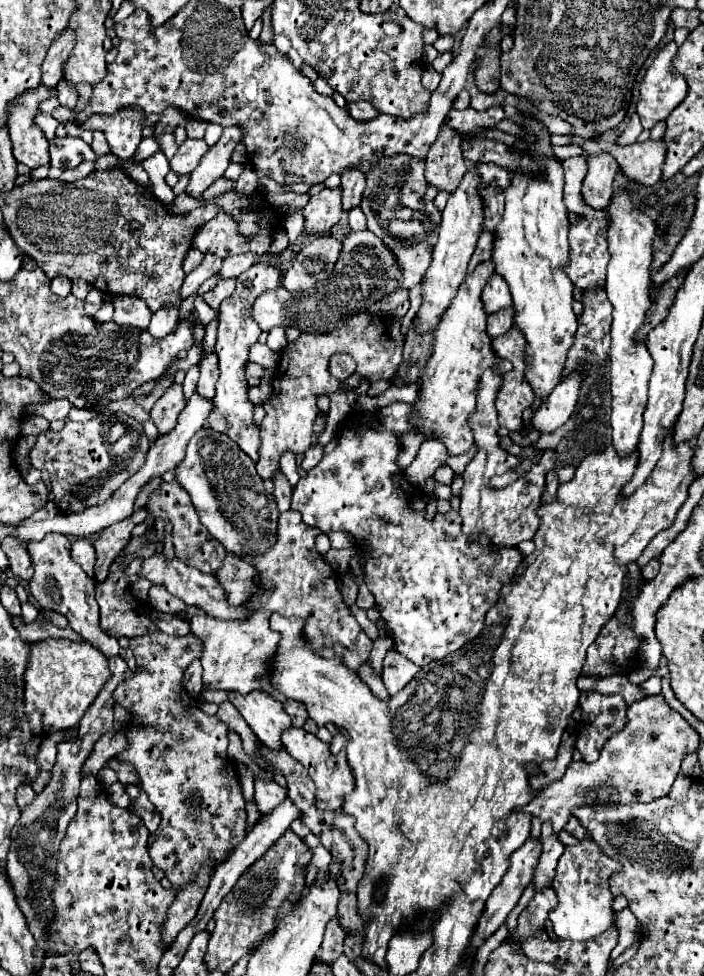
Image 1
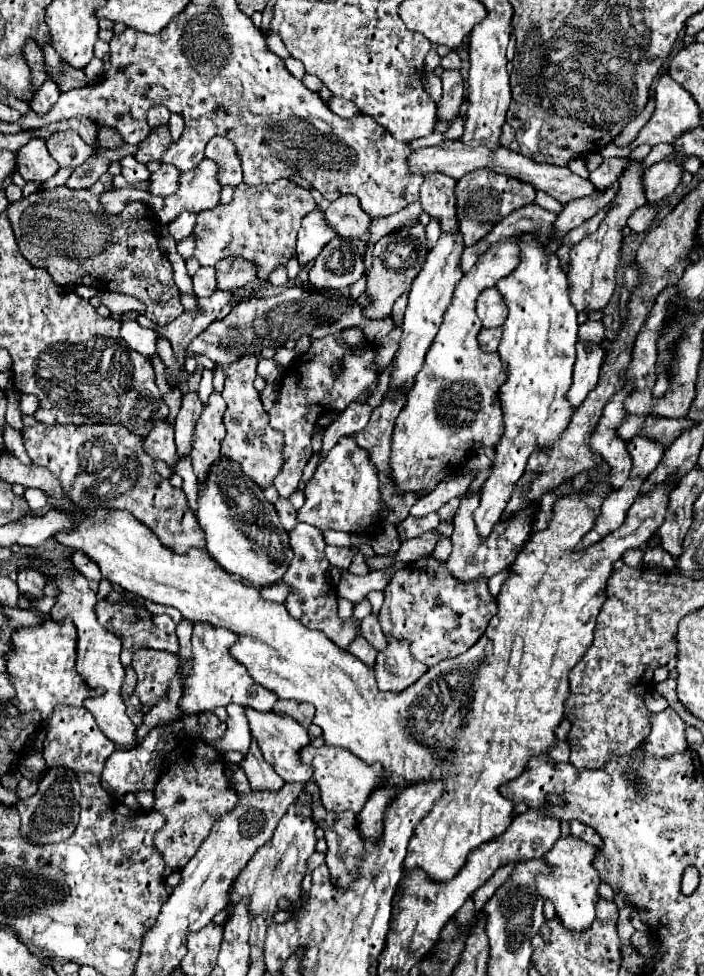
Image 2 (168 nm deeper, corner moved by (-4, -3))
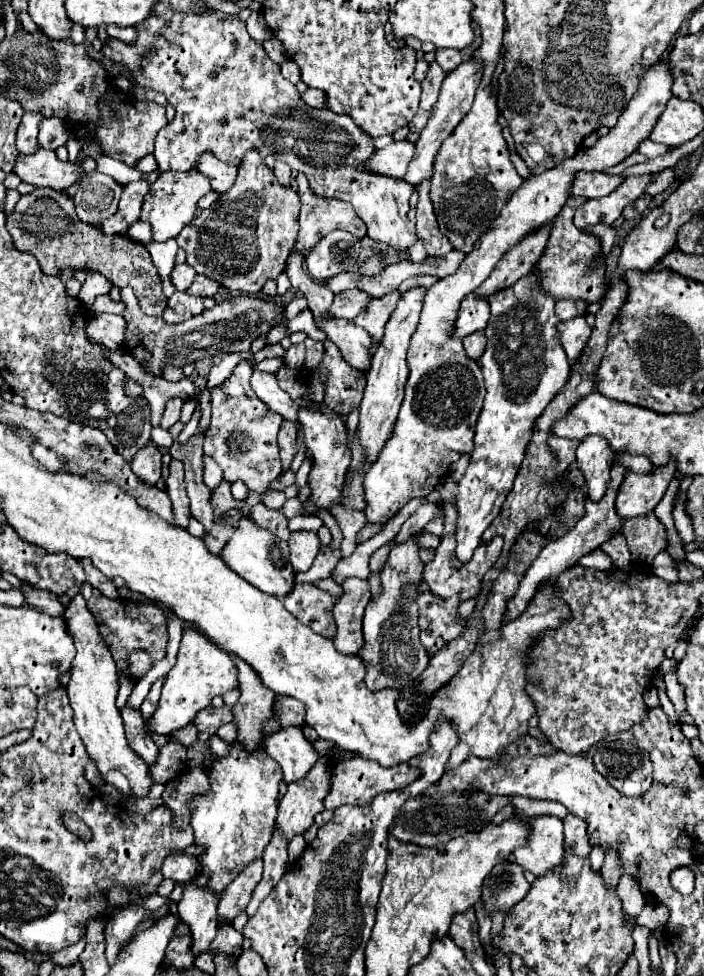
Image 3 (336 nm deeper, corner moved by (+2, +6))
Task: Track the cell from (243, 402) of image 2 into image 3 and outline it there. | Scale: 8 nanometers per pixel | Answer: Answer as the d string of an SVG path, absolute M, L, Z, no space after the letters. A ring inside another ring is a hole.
M240 362L234 374L218 388L210 392L212 400L212 422L204 438L204 454L212 456L224 472L226 482L242 480L250 490L264 494L272 480L282 474L282 464L278 456L276 436L282 424L282 416L270 412L264 402L252 394L250 388L252 368L248 362Z

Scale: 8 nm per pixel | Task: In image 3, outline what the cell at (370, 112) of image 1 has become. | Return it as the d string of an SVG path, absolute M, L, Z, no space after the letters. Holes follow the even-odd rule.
M308 88L308 90L302 94L302 98L304 98L304 104L308 104L308 106L312 106L312 108L324 108L324 96L320 94L320 90Z

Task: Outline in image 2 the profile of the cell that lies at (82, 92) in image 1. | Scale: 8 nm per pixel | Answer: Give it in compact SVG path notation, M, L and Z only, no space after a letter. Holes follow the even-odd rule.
M94 57L92 61L85 67L84 72L89 80L89 83L96 83L97 78L99 79L98 74L103 74L103 65L104 62L102 59Z

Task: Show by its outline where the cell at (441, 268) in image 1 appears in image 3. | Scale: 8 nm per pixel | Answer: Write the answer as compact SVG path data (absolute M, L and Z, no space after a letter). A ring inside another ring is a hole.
M412 288L406 294L402 294L398 308L390 316L386 324L386 332L382 336L382 342L374 354L372 368L366 372L366 388L364 388L364 398L360 402L360 422L358 422L358 434L360 434L360 446L366 452L366 464L362 466L362 472L368 472L370 464L378 460L378 454L382 452L386 440L392 434L394 422L398 418L400 402L404 398L404 382L408 380L408 366L406 366L406 350L410 336L416 330L416 322L420 318L422 310L422 298L426 294L426 288Z

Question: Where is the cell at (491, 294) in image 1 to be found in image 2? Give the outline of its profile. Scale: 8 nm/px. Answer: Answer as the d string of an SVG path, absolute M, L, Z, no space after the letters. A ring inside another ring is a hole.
M490 287L480 293L476 313L482 319L484 327L502 327L508 315L508 307L502 301L502 295L496 287Z

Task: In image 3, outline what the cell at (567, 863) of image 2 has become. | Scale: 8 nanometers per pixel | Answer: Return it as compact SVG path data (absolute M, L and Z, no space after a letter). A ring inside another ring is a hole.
M552 816L528 818L530 832L524 846L512 852L514 862L530 870L534 876L544 876L562 862L564 824Z

